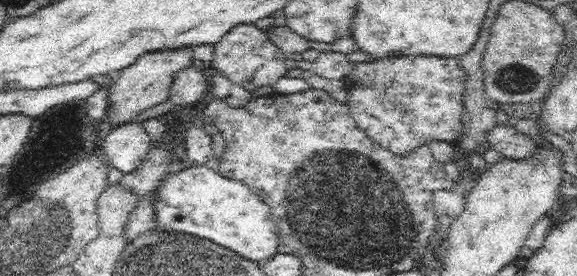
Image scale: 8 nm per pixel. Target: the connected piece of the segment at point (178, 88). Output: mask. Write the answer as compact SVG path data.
M191 65L178 71L173 78L168 101L181 107L191 105L200 99L207 86L206 77L198 68Z

